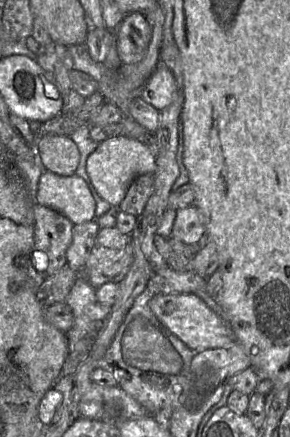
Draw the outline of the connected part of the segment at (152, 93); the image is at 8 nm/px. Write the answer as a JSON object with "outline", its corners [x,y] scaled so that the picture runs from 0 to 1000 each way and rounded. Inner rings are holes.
{"outline":[[[548,144],[486,206],[490,224],[545,254],[583,243],[614,211],[607,181],[593,162]]]}

